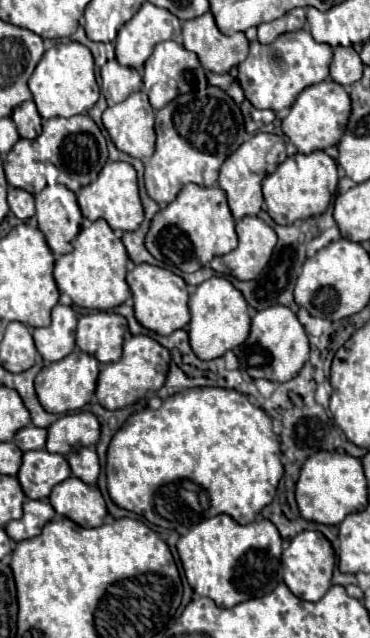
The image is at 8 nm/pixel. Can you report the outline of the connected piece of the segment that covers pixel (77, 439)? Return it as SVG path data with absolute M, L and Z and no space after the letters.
M74 412L56 420L48 428L46 450L56 454L68 454L72 450L94 446L100 438L100 422L92 412Z

